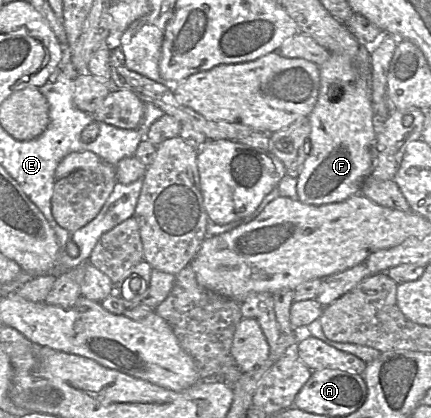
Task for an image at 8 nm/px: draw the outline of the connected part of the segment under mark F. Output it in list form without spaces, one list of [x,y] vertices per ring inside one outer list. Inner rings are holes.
[[[330,53],[325,61],[317,102],[309,114],[311,126],[309,153],[297,177],[297,199],[305,204],[324,205],[341,202],[358,194],[364,180],[372,171],[372,146],[376,139],[374,108],[371,86],[363,79],[350,59],[344,55]]]

